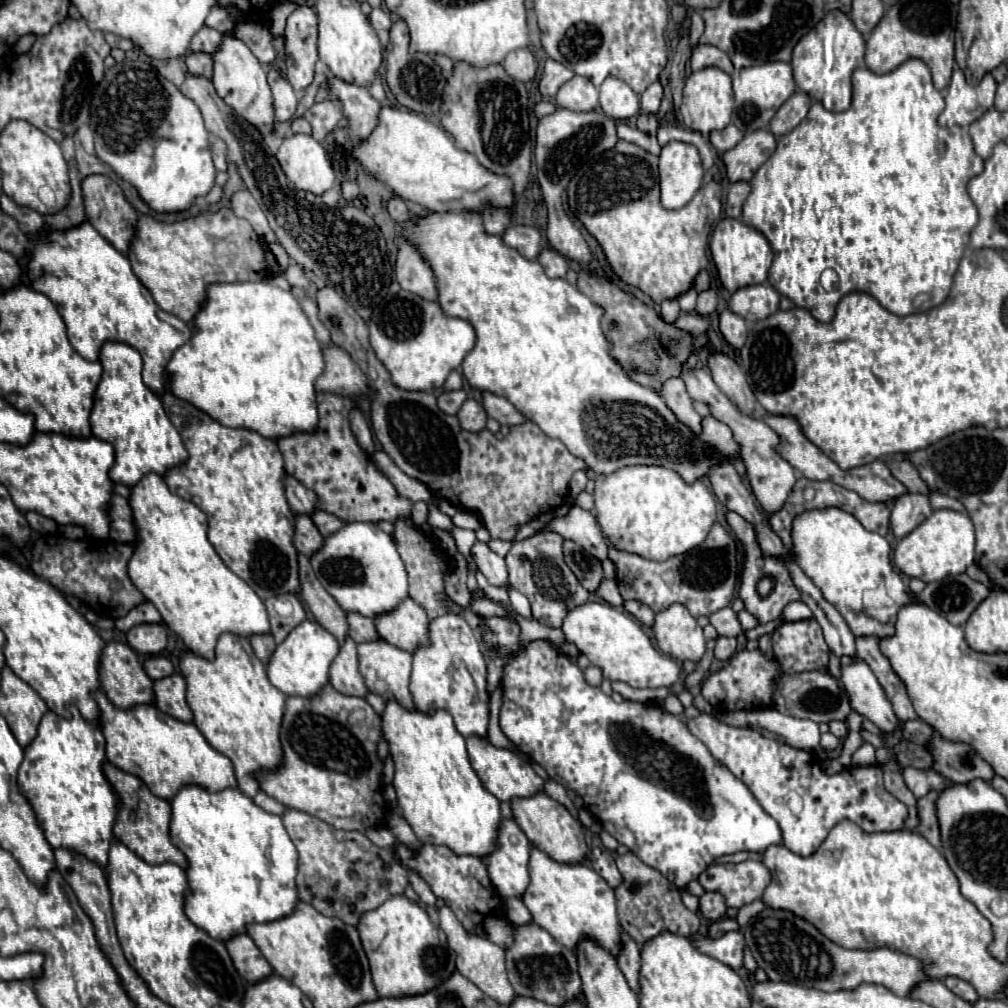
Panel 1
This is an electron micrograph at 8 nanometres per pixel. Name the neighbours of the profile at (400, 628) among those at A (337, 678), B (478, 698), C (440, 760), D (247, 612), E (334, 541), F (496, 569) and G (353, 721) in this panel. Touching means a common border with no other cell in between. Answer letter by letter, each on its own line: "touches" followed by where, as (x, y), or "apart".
A: apart
B: touches (427, 638)
C: apart
D: apart
E: touches (392, 610)
F: apart
G: apart

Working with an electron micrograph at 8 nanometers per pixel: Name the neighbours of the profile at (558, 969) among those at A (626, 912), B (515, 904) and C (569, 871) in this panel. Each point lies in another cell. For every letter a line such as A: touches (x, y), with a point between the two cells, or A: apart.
A: apart
B: touches (521, 924)
C: touches (552, 935)

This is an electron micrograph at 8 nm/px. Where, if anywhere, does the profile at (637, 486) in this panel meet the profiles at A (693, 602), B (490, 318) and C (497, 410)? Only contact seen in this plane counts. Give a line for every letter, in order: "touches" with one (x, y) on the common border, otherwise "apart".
A: touches (663, 559)
B: touches (654, 465)
C: apart

